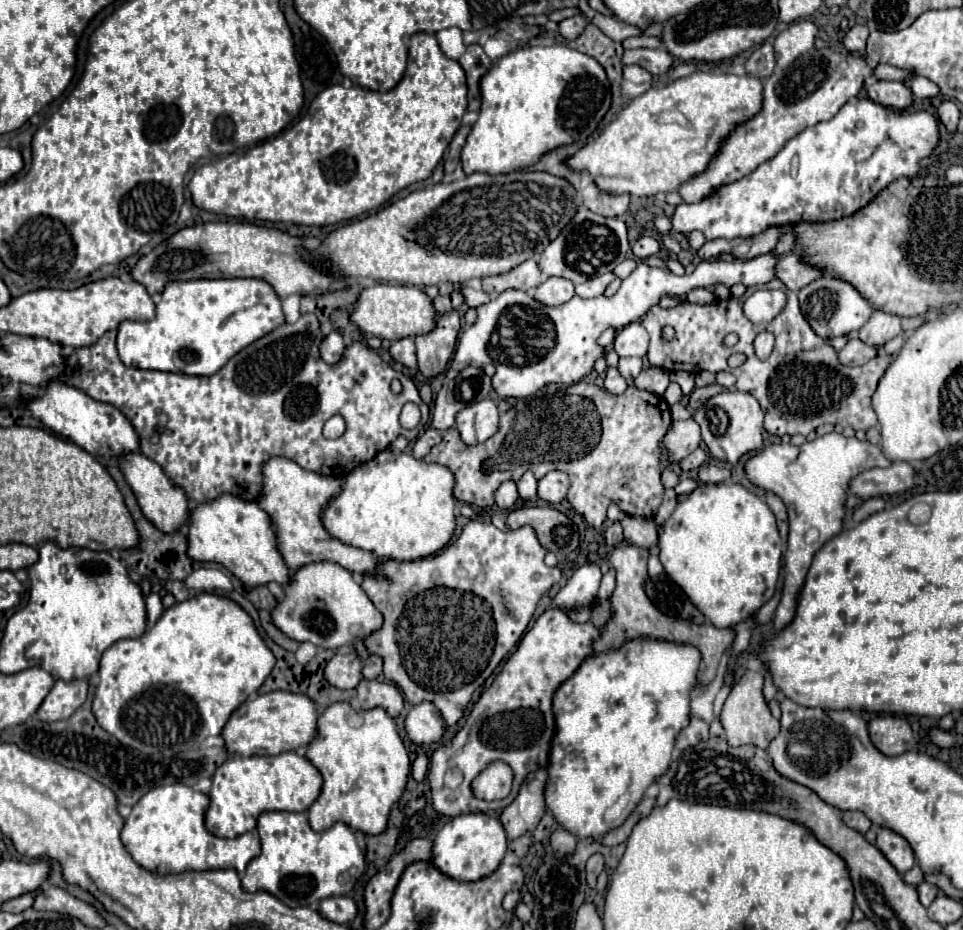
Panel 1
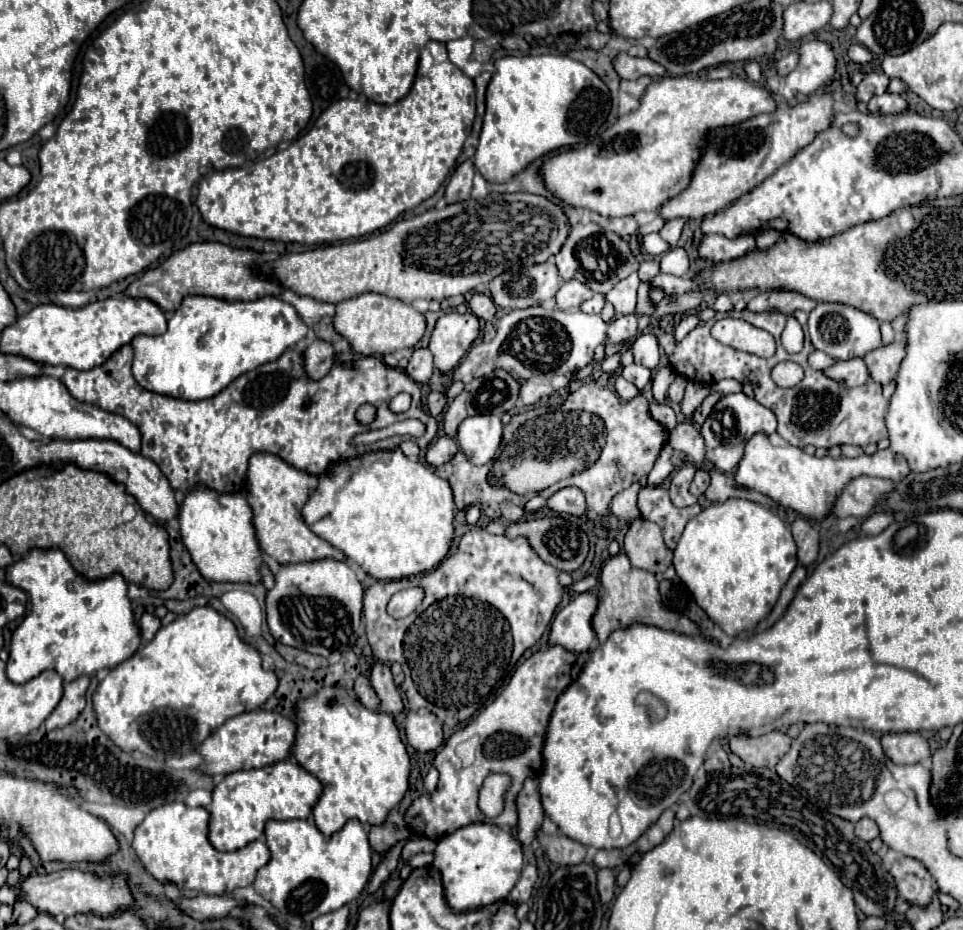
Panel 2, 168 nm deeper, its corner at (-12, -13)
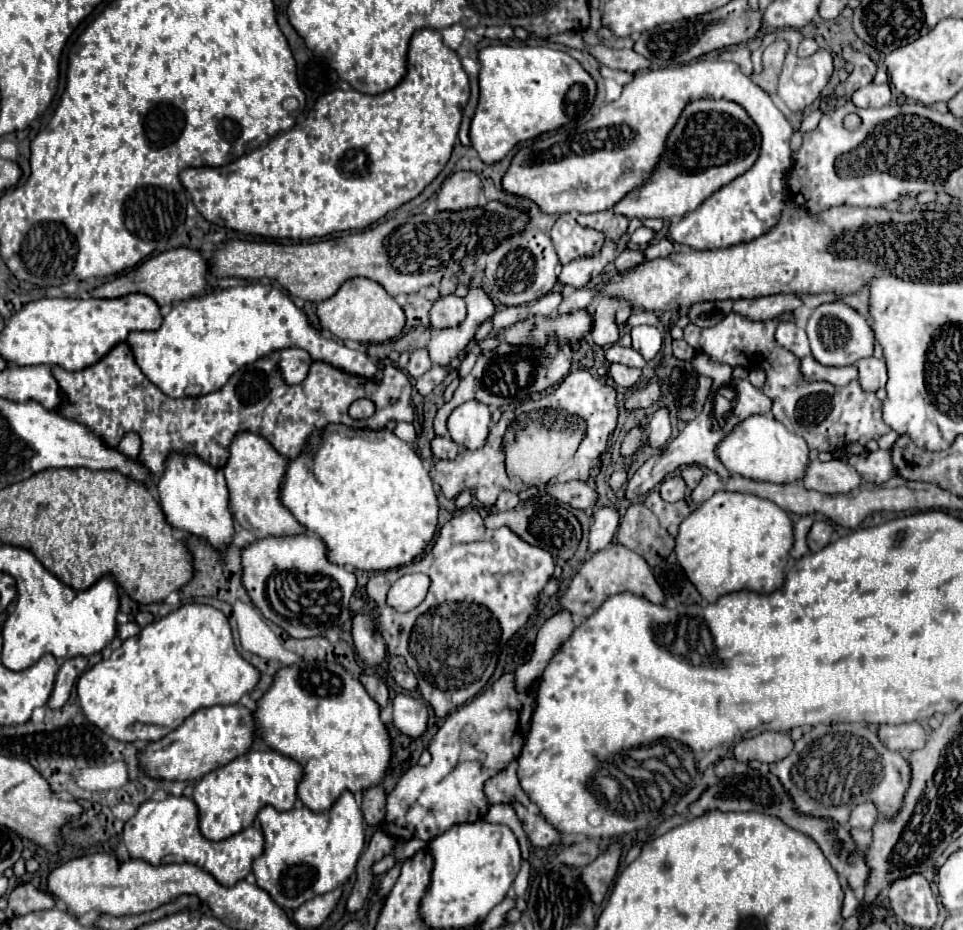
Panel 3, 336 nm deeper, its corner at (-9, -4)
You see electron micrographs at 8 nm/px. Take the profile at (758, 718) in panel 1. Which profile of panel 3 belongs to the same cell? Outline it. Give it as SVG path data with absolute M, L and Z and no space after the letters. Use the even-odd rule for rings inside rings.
M761 732L757 736L751 736L747 740L741 740L735 744L733 754L737 760L759 760L759 762L777 762L789 754L793 748L793 740L787 732Z

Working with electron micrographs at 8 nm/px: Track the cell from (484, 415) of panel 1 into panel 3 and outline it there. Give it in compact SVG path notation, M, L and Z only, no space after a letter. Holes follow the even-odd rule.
M471 400L457 406L451 412L447 428L451 438L459 446L465 446L467 450L479 450L487 442L489 424L491 424L489 408L477 400Z

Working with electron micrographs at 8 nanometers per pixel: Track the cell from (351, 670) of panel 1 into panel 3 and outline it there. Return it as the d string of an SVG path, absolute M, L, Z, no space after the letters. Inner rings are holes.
M363 674L359 680L365 686L365 690L369 692L369 696L383 708L389 700L389 692L387 692L385 682L379 676L369 676L369 674Z

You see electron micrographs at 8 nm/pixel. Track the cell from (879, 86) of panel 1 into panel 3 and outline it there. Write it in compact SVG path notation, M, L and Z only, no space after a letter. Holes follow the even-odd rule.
M869 84L853 94L853 104L857 108L881 108L891 102L891 88L889 84Z

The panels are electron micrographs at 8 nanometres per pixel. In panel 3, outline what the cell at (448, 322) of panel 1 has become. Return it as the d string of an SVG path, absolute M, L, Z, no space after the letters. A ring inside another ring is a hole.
M451 294L451 296L439 298L433 304L433 308L431 308L431 326L437 328L437 330L455 328L465 320L465 316L467 316L465 300Z

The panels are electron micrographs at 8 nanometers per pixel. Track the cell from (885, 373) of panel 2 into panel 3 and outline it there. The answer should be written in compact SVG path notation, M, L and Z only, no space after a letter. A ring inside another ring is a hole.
M869 356L869 358L861 358L857 362L857 368L859 368L859 382L863 386L863 390L879 390L881 386L885 386L887 382L887 364L883 358L875 358L875 356Z

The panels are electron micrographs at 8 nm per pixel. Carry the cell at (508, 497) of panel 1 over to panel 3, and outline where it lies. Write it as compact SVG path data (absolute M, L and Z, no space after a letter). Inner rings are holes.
M501 492L499 498L497 498L495 508L497 510L513 510L517 506L517 502L519 502L517 494L513 494L513 492Z

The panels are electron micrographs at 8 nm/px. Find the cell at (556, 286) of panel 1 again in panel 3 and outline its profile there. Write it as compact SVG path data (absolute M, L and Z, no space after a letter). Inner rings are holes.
M609 242L609 246L605 246L605 250L601 250L601 254L597 258L577 258L577 260L565 264L559 274L559 282L565 286L571 286L571 288L583 288L587 282L591 282L595 276L599 276L601 270L605 268L605 264L615 260L615 256L617 256L615 244Z

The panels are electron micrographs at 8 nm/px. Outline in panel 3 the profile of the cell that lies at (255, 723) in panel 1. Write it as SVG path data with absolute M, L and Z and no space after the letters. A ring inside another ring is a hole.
M243 704L233 706L211 706L197 710L177 730L169 732L159 742L149 742L141 752L141 764L147 774L165 780L199 780L215 768L229 764L231 760L247 754L257 740L257 724L253 710Z

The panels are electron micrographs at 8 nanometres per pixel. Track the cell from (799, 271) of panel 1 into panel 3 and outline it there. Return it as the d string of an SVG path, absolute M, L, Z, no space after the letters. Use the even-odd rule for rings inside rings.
M773 294L751 300L735 300L733 310L751 320L771 320L783 312L793 312L803 306L803 300L797 294Z

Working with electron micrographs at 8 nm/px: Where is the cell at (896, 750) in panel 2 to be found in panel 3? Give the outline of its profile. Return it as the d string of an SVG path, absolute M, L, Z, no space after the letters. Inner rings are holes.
M917 722L897 724L897 726L879 726L879 740L889 750L899 750L909 754L925 746L925 730Z

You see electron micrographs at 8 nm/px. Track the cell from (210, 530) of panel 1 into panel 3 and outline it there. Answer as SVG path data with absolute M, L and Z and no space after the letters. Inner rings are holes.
M173 454L167 458L165 474L157 484L157 490L161 496L165 518L171 526L191 536L203 538L219 554L223 554L231 546L235 538L235 528L233 528L233 514L229 508L229 488L223 470L209 466L197 456Z

